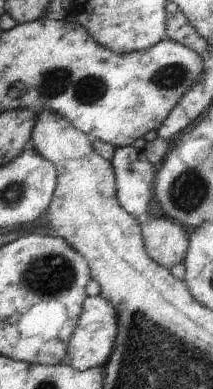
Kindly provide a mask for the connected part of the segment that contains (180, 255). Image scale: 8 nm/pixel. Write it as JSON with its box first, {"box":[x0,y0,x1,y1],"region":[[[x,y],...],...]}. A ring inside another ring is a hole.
{"box":[141,214,189,270],"region":[[[148,214],[141,219],[142,240],[146,253],[156,264],[170,270],[184,261],[189,231],[176,220]]]}

